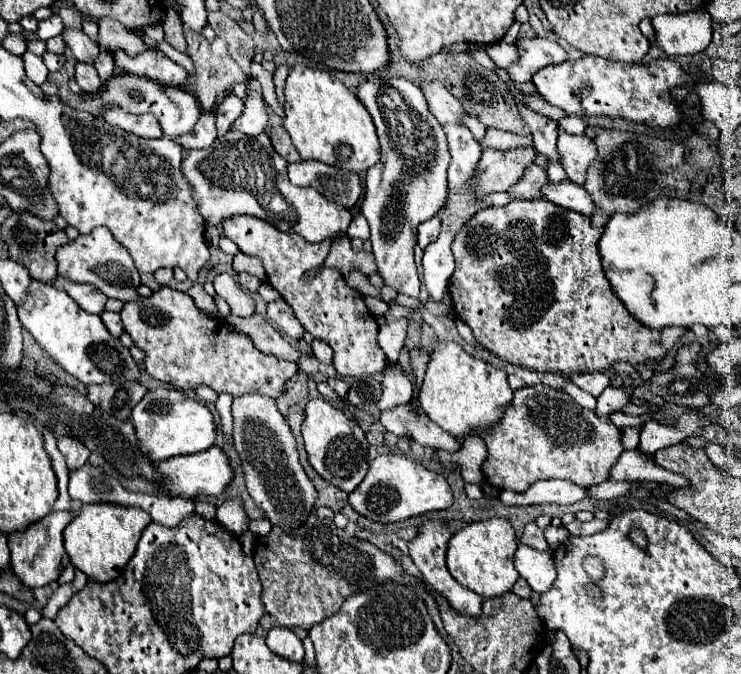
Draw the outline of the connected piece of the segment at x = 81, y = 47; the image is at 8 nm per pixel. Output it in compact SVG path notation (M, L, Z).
M65 27L61 35L63 35L63 43L67 45L67 49L73 53L73 57L77 61L93 63L97 59L97 55L99 55L97 43L89 35L85 35L81 29Z

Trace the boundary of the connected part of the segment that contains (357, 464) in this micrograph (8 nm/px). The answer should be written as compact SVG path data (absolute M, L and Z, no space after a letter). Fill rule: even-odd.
M311 399L305 409L305 421L301 425L301 433L305 439L305 451L309 455L311 467L331 485L351 493L367 473L367 457L369 457L369 441L365 431L357 425L355 419L349 419L343 411L335 409L325 399Z

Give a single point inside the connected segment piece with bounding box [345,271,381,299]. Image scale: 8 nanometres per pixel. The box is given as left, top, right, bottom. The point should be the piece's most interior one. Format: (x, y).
(354, 279)

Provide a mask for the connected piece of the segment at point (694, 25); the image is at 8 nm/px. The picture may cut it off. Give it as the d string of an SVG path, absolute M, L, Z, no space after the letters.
M705 9L685 15L657 15L653 17L653 29L655 29L655 45L669 57L695 55L701 53L711 43L711 17Z

